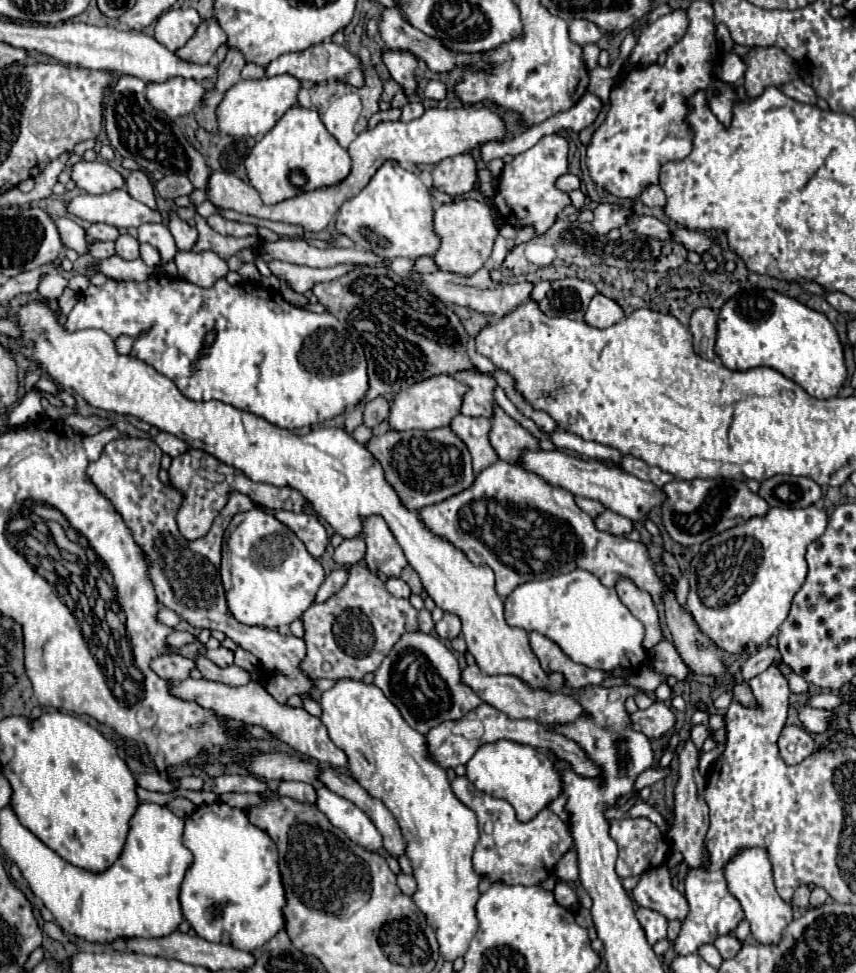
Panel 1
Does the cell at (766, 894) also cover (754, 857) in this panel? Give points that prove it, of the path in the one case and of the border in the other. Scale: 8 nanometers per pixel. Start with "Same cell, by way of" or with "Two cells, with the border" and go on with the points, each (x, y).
Same cell, by way of (768, 888)

